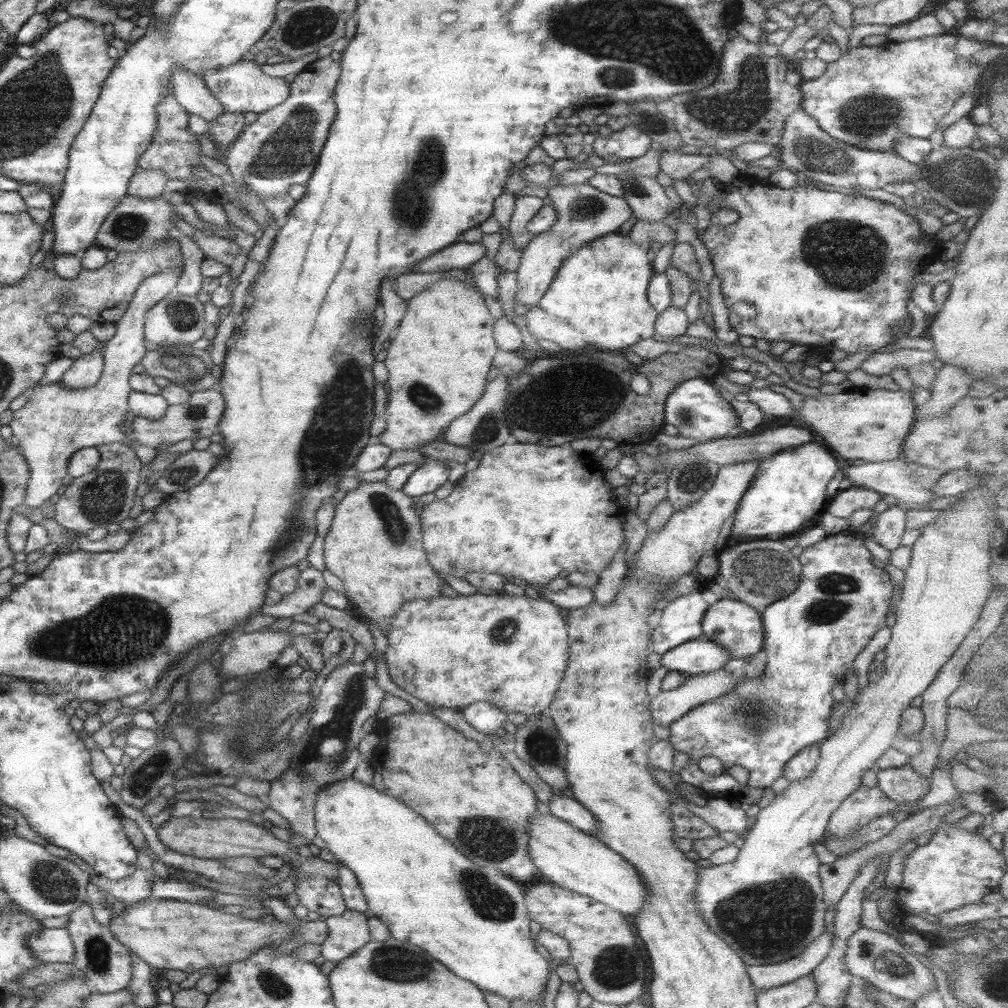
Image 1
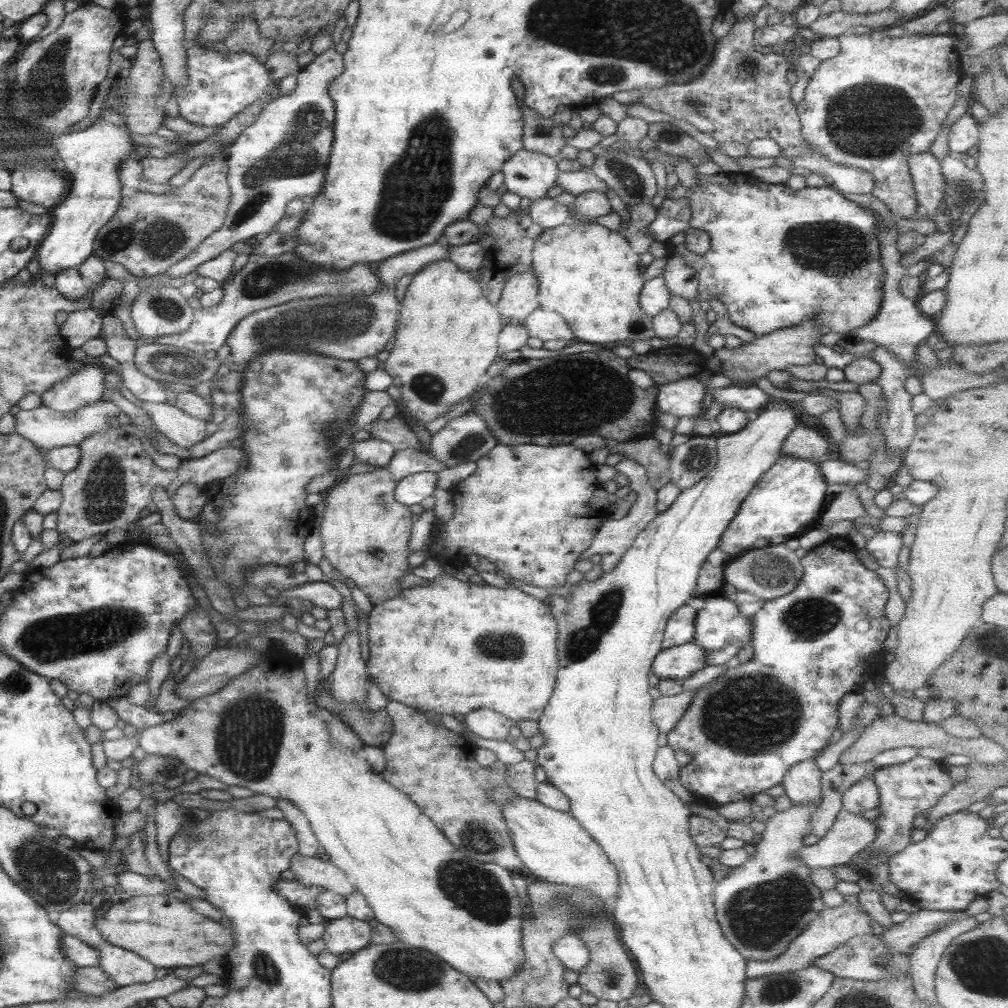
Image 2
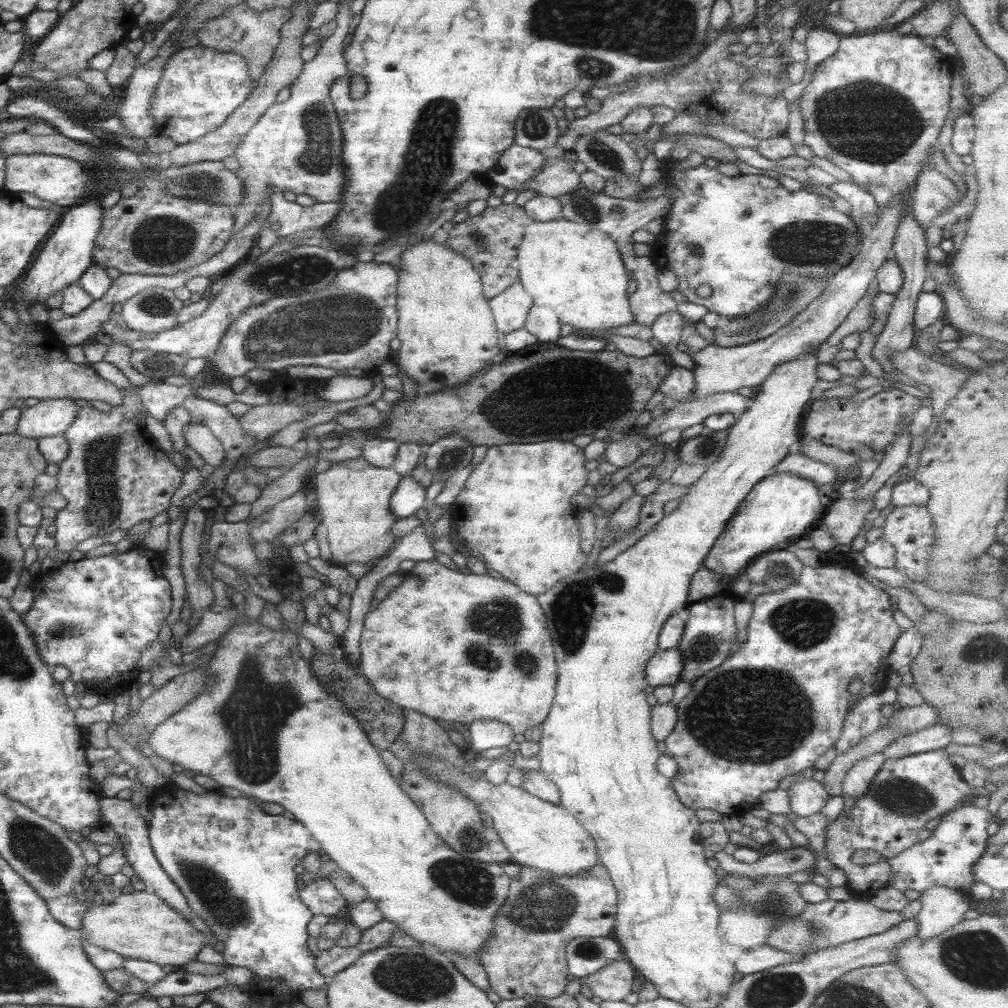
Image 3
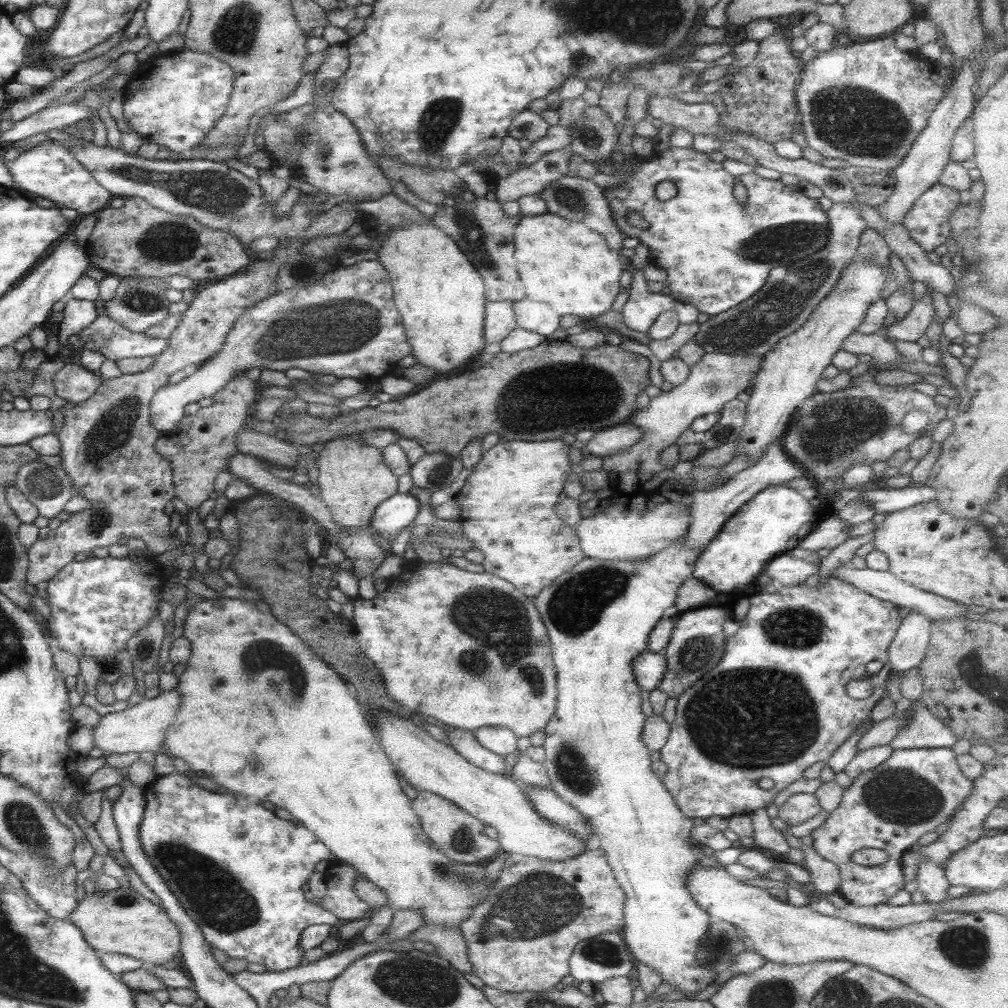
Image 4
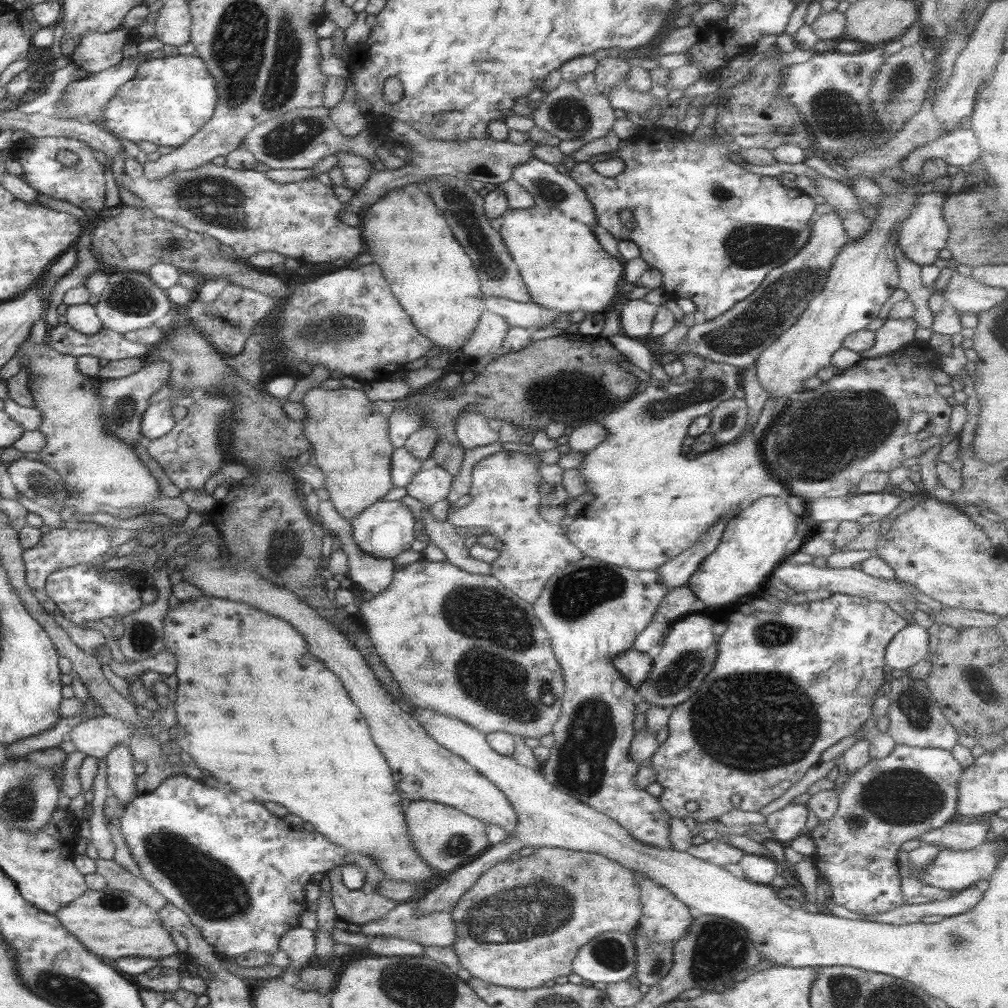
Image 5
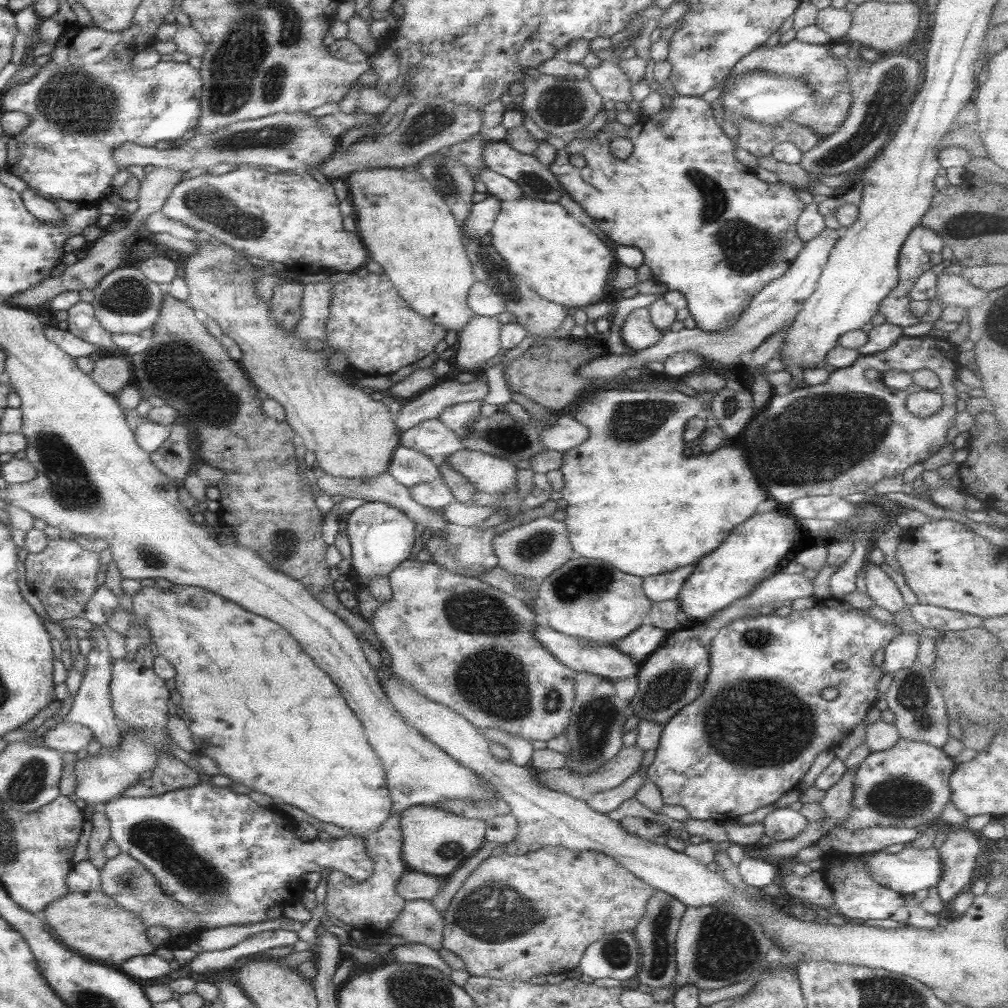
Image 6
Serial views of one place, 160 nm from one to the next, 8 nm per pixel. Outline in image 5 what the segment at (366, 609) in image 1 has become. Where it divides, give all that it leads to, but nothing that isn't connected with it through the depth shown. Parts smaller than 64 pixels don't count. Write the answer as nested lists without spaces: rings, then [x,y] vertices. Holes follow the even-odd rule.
[[[320,385],[313,387],[303,395],[299,403],[306,408],[306,417],[301,420],[303,440],[307,440],[313,447],[315,466],[324,474],[323,484],[328,501],[341,518],[349,521],[394,488],[390,479],[390,456],[394,448],[387,437],[387,411],[372,406],[361,389],[345,387],[333,390],[321,389]]]

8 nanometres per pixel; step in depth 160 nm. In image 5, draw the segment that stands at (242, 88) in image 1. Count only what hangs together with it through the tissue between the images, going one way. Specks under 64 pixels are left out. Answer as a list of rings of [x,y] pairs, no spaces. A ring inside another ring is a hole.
[[[178,54],[147,59],[133,78],[124,82],[102,108],[99,126],[113,136],[134,143],[145,140],[157,147],[178,147],[209,120],[215,103],[215,79],[200,58]]]

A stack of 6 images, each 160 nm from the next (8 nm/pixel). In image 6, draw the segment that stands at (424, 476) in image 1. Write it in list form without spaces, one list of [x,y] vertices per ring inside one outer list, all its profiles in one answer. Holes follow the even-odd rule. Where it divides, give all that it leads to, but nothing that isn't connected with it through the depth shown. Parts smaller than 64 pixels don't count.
[[[365,501],[362,505],[349,512],[345,520],[345,536],[350,544],[351,568],[363,582],[373,577],[385,577],[396,564],[407,560],[411,546],[415,542],[414,522],[405,516],[399,509],[377,501]]]

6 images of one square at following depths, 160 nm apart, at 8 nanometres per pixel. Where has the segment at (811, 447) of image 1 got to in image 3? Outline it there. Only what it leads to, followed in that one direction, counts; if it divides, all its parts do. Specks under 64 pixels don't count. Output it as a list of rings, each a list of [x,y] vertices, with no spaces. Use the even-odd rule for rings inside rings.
[[[775,471],[762,478],[745,495],[739,503],[733,516],[727,521],[721,534],[713,543],[710,551],[705,555],[702,566],[725,577],[727,580],[735,579],[743,572],[744,568],[762,553],[778,551],[785,548],[791,549],[793,544],[807,536],[819,522],[825,511],[826,501],[822,497],[818,485],[806,478],[790,472]]]

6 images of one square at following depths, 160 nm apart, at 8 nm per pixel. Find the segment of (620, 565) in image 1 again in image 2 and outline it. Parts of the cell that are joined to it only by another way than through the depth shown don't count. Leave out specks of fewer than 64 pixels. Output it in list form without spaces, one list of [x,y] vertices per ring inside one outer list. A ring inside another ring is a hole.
[[[623,459],[616,463],[613,468],[619,472],[621,476],[625,476],[629,480],[628,488],[633,490],[637,497],[631,504],[627,514],[618,520],[607,520],[601,522],[599,530],[593,535],[591,544],[579,555],[579,559],[590,559],[594,554],[600,556],[601,574],[611,572],[623,553],[631,546],[633,539],[643,530],[643,527],[656,515],[656,491],[647,484],[645,469],[635,461]]]

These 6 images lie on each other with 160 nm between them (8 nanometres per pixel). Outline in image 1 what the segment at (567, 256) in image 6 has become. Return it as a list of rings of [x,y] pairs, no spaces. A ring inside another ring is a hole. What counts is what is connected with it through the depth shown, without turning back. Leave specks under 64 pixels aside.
[[[612,233],[592,240],[572,252],[561,263],[536,306],[548,315],[572,326],[581,334],[580,337],[585,344],[593,344],[609,352],[624,352],[627,346],[645,340],[654,333],[654,322],[658,312],[655,312],[646,300],[647,285],[653,275],[647,249],[626,234]]]

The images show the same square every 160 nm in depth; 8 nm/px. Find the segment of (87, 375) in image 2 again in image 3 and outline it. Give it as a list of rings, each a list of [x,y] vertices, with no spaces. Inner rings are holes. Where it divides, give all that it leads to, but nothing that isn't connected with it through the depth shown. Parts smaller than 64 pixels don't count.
[[[45,399],[20,411],[17,436],[35,440],[62,434],[74,422],[80,407],[75,399]]]

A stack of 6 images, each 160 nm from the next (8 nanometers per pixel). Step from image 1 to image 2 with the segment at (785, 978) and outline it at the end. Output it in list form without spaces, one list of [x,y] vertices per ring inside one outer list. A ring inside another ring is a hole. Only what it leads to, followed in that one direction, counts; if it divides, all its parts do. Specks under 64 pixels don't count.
[[[847,902],[841,903],[839,906],[823,907],[814,920],[803,929],[803,932],[796,936],[787,945],[787,948],[778,957],[770,961],[746,961],[744,966],[744,973],[747,979],[761,978],[762,976],[769,976],[770,974],[783,974],[784,972],[795,972],[802,968],[812,966],[812,962],[825,956],[831,952],[836,946],[843,944],[846,940],[854,936],[861,936],[870,932],[871,919],[867,917],[864,911],[855,905]]]

